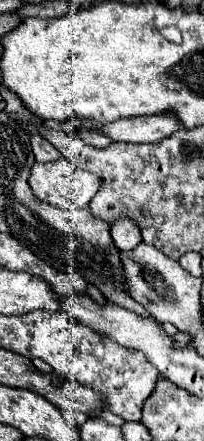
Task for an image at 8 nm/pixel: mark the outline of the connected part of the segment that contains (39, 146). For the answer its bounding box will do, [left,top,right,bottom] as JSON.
[32,136,62,162]

